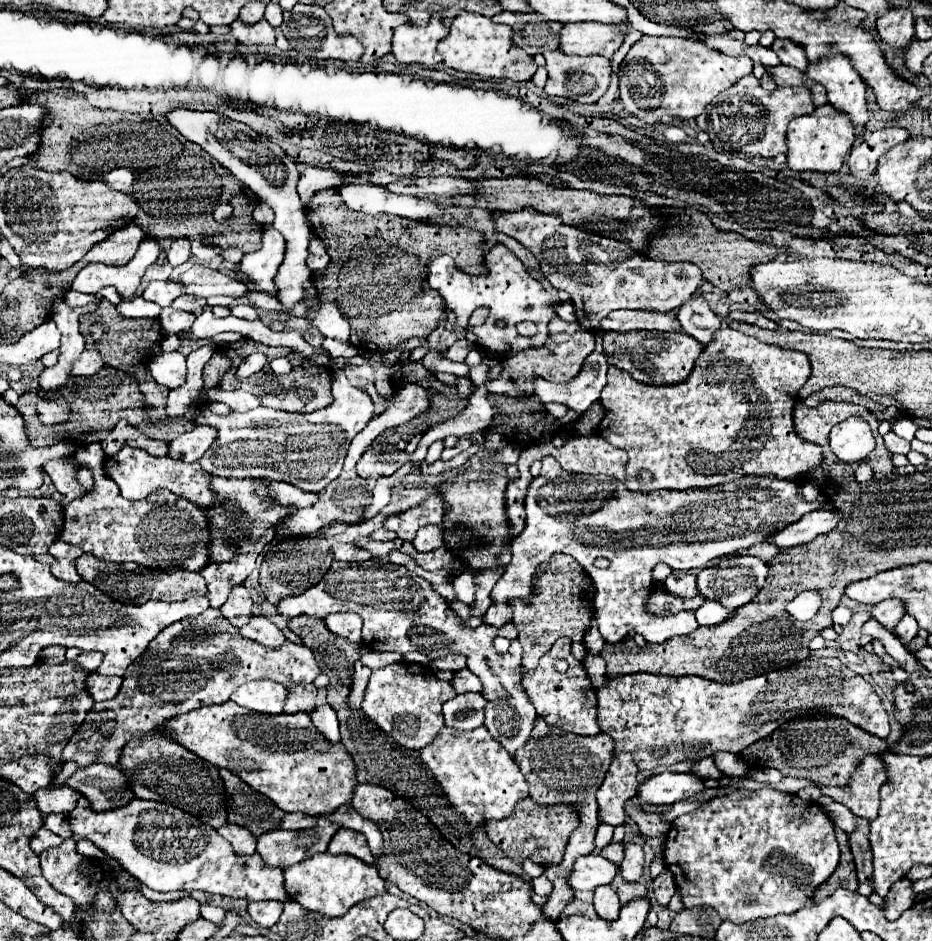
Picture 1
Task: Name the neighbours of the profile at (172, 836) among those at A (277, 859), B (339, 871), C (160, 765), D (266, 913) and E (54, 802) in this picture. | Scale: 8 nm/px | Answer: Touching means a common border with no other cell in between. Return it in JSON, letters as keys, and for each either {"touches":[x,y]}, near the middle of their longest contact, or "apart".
{"A":{"touches":[266,863]},"B":{"touches":[285,885]},"C":{"touches":[180,809]},"D":{"touches":[267,899]},"E":{"touches":[78,806]}}

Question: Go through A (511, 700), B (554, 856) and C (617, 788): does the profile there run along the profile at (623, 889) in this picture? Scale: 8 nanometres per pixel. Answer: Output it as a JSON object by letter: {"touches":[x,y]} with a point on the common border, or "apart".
{"A":"apart","B":"apart","C":"apart"}

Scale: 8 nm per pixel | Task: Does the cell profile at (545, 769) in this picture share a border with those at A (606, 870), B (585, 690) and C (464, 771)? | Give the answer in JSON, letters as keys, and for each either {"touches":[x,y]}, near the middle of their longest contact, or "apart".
{"A":{"touches":[572,869]},"B":{"touches":[566,730]},"C":{"touches":[523,775]}}

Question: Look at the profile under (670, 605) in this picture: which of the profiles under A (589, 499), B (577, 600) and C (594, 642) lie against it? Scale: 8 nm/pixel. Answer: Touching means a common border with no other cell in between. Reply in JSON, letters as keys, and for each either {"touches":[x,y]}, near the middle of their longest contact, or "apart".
{"A":{"touches":[663,614]},"B":"apart","C":"apart"}

